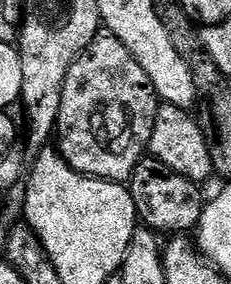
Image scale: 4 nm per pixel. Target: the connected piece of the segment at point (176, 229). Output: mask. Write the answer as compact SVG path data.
M143 157L128 180L128 186L139 220L159 236L185 236L193 232L202 219L203 188L188 177L180 177L176 169L168 169L168 165L156 158Z

